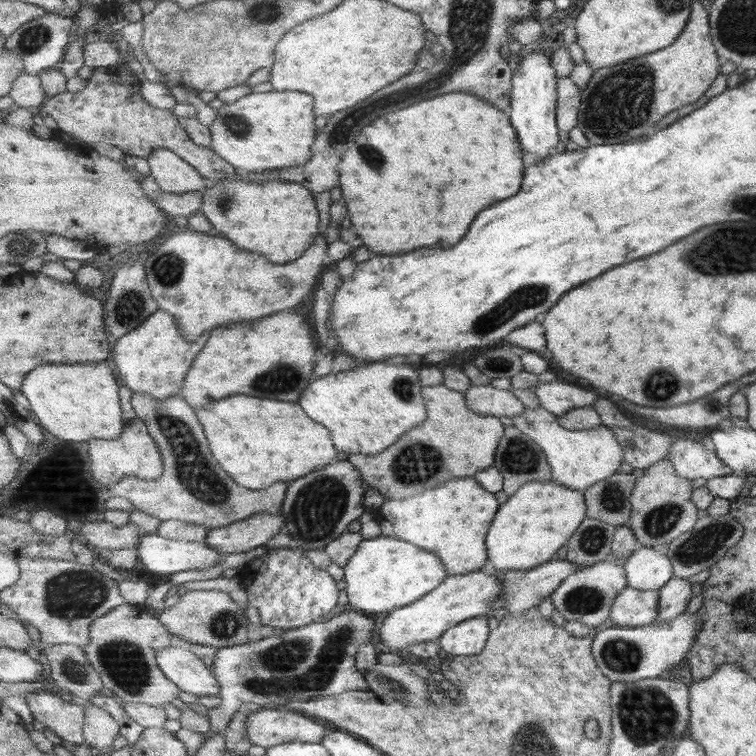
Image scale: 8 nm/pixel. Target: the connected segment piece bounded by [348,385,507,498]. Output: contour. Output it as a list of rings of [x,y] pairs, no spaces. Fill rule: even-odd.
[[[445,385],[423,387],[422,395],[429,408],[429,420],[422,423],[421,428],[413,428],[407,432],[397,444],[389,450],[377,455],[351,454],[349,462],[355,465],[370,488],[377,489],[384,498],[409,498],[427,488],[437,488],[453,478],[475,476],[479,470],[485,470],[496,463],[499,443],[505,436],[506,427],[499,417],[480,415],[468,408],[465,393],[449,389]]]

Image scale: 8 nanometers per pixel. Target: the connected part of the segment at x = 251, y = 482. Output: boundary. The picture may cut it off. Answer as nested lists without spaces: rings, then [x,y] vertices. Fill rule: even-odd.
[[[232,395],[196,412],[209,432],[213,456],[240,485],[251,490],[263,490],[279,481],[291,483],[334,463],[339,456],[331,432],[307,416],[298,403]]]

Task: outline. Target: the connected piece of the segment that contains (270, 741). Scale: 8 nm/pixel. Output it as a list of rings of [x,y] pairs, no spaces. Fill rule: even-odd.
[[[261,708],[249,713],[247,734],[255,746],[268,749],[278,744],[305,741],[320,743],[328,733],[327,728],[308,715],[301,716],[289,710]]]

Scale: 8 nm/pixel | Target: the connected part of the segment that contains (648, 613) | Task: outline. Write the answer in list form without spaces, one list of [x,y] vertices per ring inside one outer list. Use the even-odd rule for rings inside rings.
[[[625,587],[613,599],[608,616],[614,626],[641,627],[654,622],[658,611],[656,590],[635,590]]]

